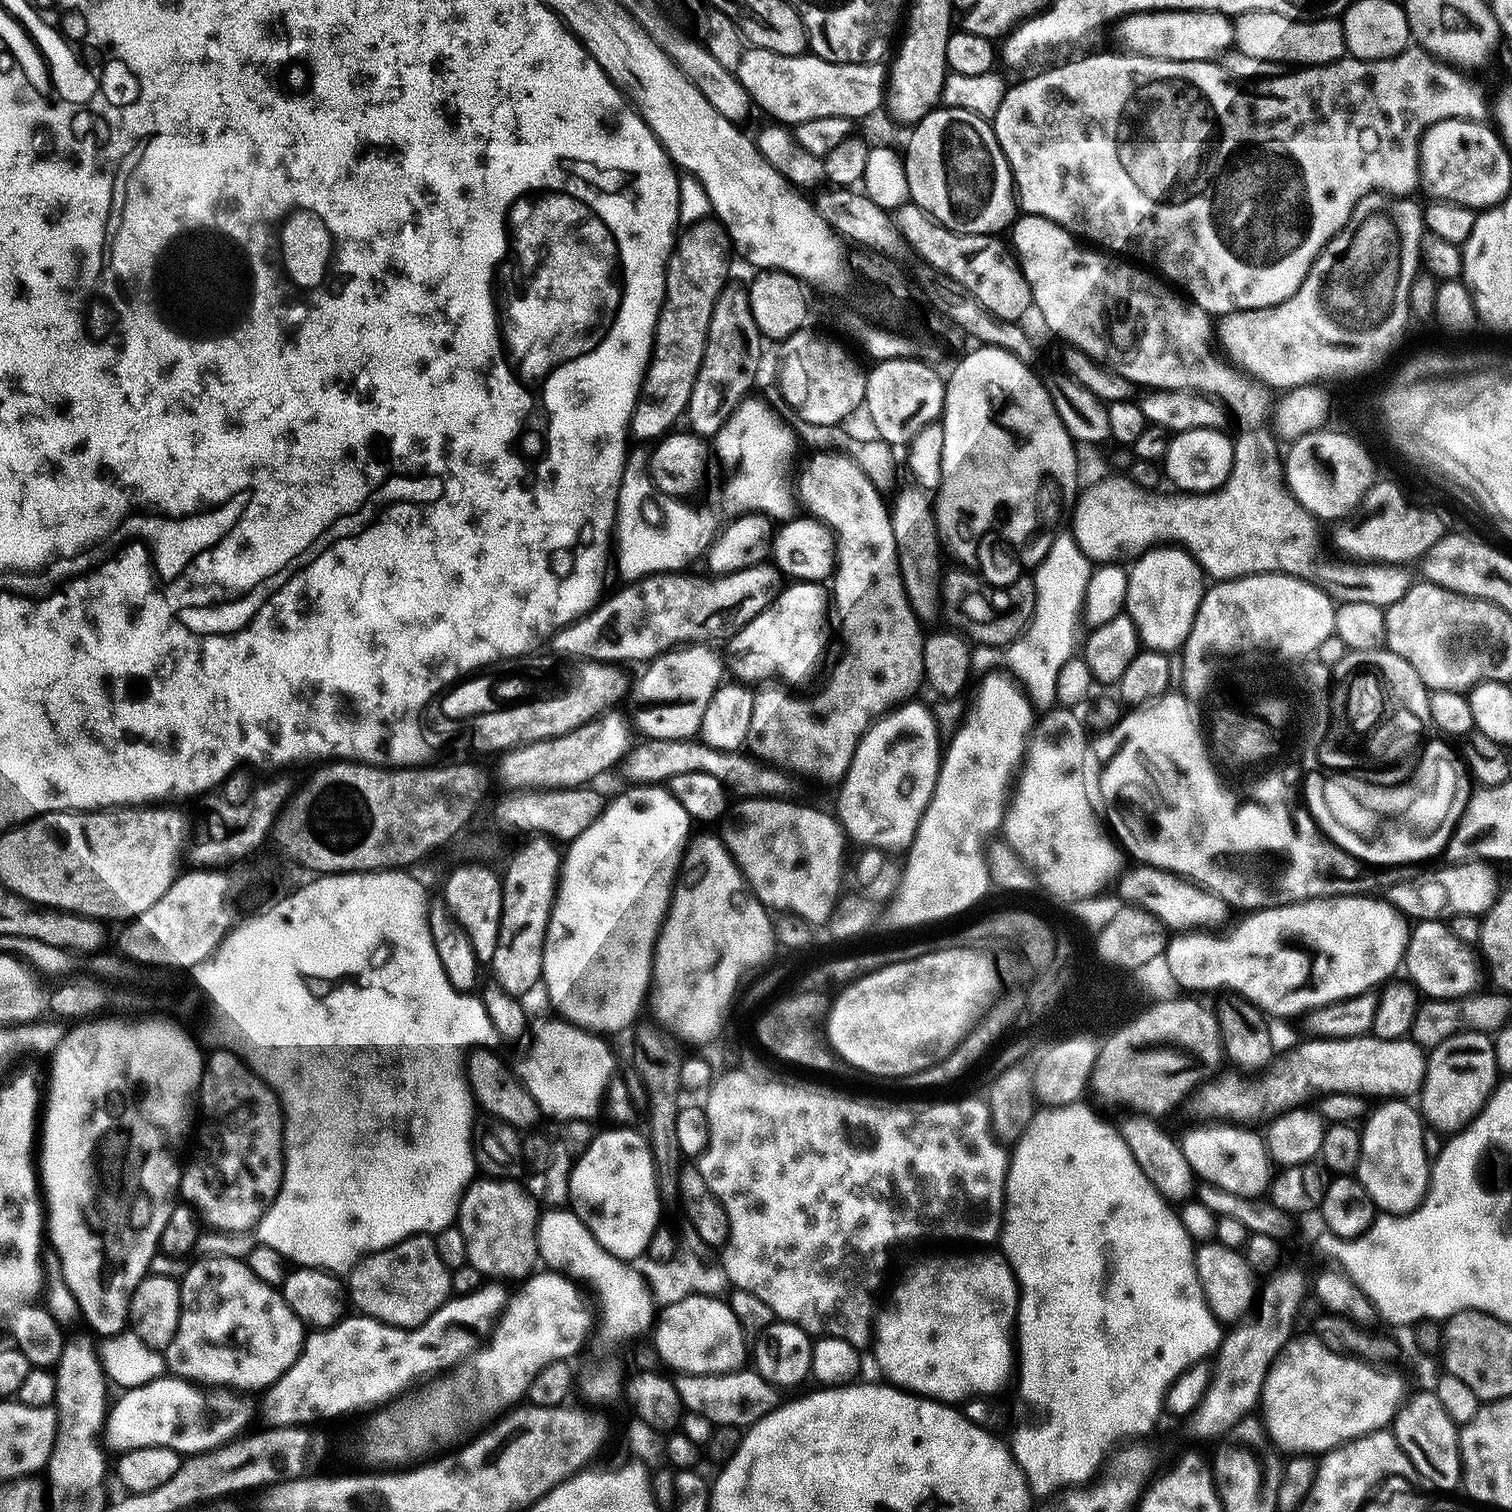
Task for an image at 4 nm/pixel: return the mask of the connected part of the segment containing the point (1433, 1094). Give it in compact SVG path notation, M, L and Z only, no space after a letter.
M1459 1032L1443 1040L1437 1048L1431 1049L1426 1059L1428 1065L1424 1071L1424 1084L1418 1093L1419 1111L1436 1132L1455 1134L1460 1129L1468 1127L1475 1116L1484 1109L1484 1103L1492 1097L1492 1092L1498 1083L1493 1037L1486 1032Z

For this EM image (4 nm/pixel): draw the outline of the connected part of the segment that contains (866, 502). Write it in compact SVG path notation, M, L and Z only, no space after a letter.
M820 452L808 465L804 468L804 473L800 476L800 484L798 480L798 496L804 504L809 508L811 515L817 520L824 521L829 528L832 529L836 538L836 570L834 579L830 584L830 592L834 597L834 604L840 607L840 628L844 631L844 657L836 664L836 669L832 672L832 677L828 680L828 685L817 694L813 700L795 700L792 696L787 696L784 692L779 692L776 688L768 688L765 692L757 691L754 695L754 714L750 714L750 730L746 741L746 748L755 759L771 766L777 770L783 770L785 773L797 772L800 776L809 776L812 780L821 780L824 784L839 785L844 775L848 772L850 762L856 753L856 747L865 732L872 727L873 723L885 715L889 710L895 709L897 706L911 701L912 696L919 690L920 684L925 683L924 663L922 662L922 654L924 653L925 633L920 633L922 628L921 621L916 619L914 610L910 606L910 602L906 598L906 590L902 582L902 574L898 566L898 554L894 546L894 530L892 529L892 514L889 505L884 505L885 497L870 482L870 478L866 476L853 460L851 455L839 456L836 452Z

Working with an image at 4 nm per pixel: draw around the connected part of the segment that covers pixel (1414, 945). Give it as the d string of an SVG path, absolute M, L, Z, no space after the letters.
M1421 920L1411 929L1408 938L1408 949L1404 952L1403 967L1408 968L1407 979L1425 997L1433 1000L1454 1000L1457 996L1473 995L1481 987L1480 984L1480 964L1476 961L1477 953L1469 945L1463 944L1458 938L1454 938L1451 927L1447 923L1439 920Z

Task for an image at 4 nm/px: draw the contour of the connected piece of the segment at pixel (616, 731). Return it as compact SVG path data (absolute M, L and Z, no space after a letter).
M609 710L599 720L578 726L570 734L509 748L499 757L500 780L508 790L551 790L587 785L599 772L615 769L630 747L628 730L619 711Z

